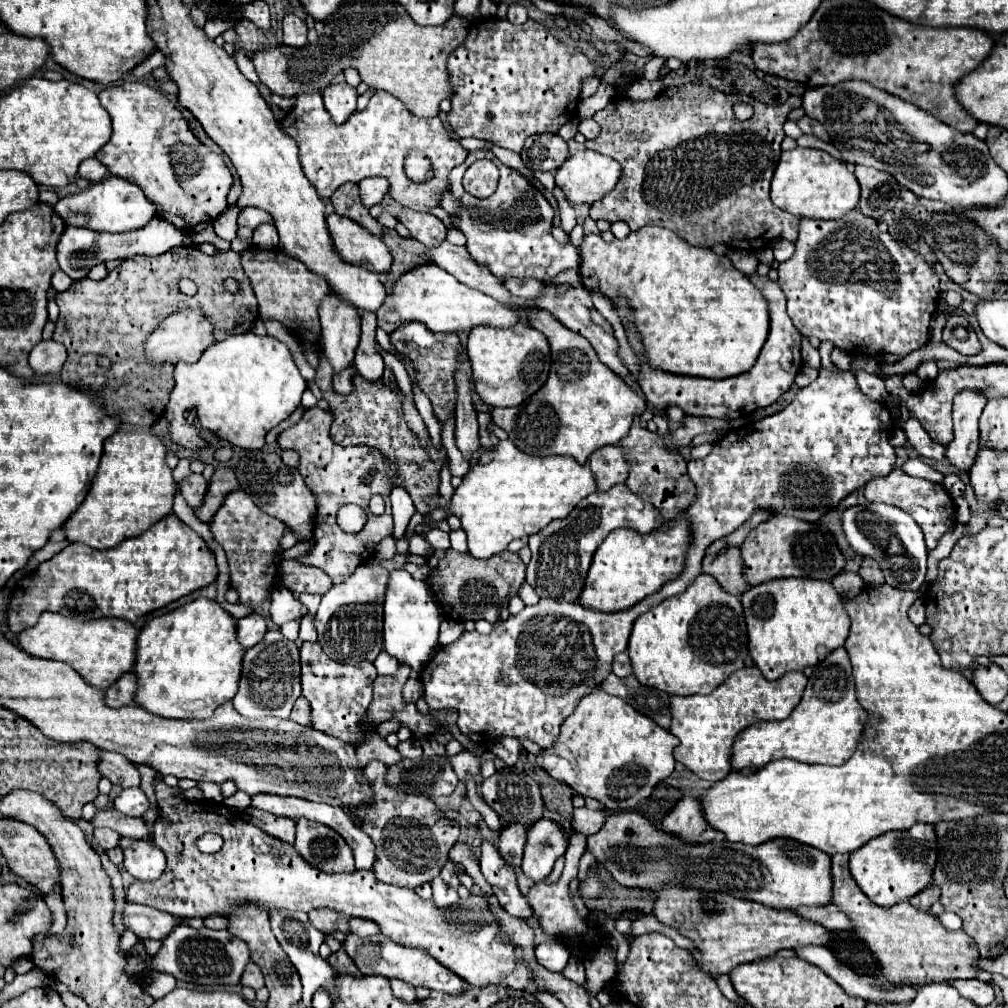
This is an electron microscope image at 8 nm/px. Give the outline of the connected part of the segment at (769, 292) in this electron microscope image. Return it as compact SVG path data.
M751 274L749 280L759 288L759 292L763 294L763 298L769 304L769 338L767 338L755 366L745 374L725 378L725 380L707 380L707 378L675 376L675 374L667 374L661 370L653 370L643 356L641 342L639 342L635 328L629 328L631 324L623 322L627 338L629 338L631 346L635 348L637 356L641 358L639 386L641 386L645 398L655 408L665 410L669 404L677 404L685 410L685 414L691 414L691 416L709 416L709 418L723 418L723 420L731 418L733 420L743 414L751 414L757 408L765 408L765 406L773 404L781 394L785 394L791 388L791 384L797 376L797 370L801 366L801 334L797 332L797 328L791 324L791 318L787 316L785 294L779 288L779 284L771 282L767 276L759 276L759 274Z

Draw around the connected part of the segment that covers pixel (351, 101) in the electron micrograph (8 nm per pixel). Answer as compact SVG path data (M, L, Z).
M331 84L325 92L323 92L323 100L325 100L325 108L331 114L331 120L335 124L343 124L347 120L347 116L351 116L355 112L355 104L357 104L357 92L355 88L351 88L349 84Z

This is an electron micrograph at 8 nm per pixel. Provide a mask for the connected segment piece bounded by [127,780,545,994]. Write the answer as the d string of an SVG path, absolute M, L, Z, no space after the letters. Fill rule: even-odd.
M155 780L155 794L157 794L158 815L153 826L153 842L167 856L167 868L163 876L155 882L133 882L127 890L127 902L145 904L157 908L161 912L173 914L177 918L205 918L209 914L223 914L229 908L237 908L243 904L255 904L265 910L303 910L311 912L315 908L331 908L335 912L343 912L345 916L357 916L371 920L379 926L379 932L397 944L409 948L423 948L429 956L439 960L445 968L461 976L473 986L507 986L515 990L525 990L531 994L543 992L545 988L535 984L535 976L529 970L527 962L523 960L523 952L511 940L507 940L497 924L497 918L489 910L489 900L485 896L469 894L467 900L459 898L457 904L449 908L437 908L433 900L423 900L415 894L415 890L399 888L391 884L383 884L375 880L371 870L355 870L351 874L327 874L319 872L319 868L307 864L299 852L287 842L281 842L253 824L247 824L241 814L225 808L223 804L207 801L191 801L180 794L180 788L167 786L163 780ZM207 834L219 834L223 838L223 848L217 854L203 854L197 848L197 840Z

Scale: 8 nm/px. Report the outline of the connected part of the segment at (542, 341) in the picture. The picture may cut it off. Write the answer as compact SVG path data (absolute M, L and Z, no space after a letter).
M525 322L513 328L473 328L469 332L467 354L473 366L475 392L489 406L519 406L545 384L551 366L547 338Z

